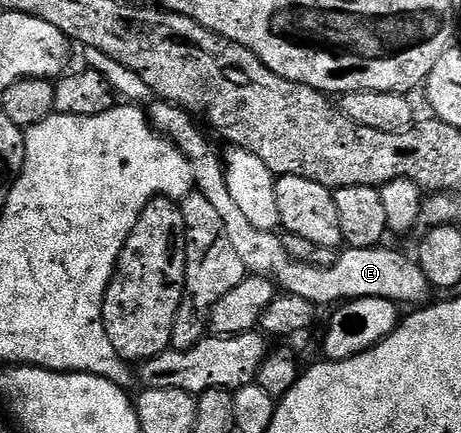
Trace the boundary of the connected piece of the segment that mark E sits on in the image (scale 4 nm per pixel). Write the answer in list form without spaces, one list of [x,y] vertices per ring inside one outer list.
[[[155,100],[150,103],[149,117],[152,126],[189,160],[195,177],[195,190],[205,196],[205,200],[209,200],[209,204],[213,204],[213,209],[221,215],[221,220],[225,220],[225,232],[229,232],[229,240],[241,264],[245,264],[248,275],[269,278],[282,293],[301,296],[301,300],[309,300],[316,308],[334,307],[362,298],[380,298],[396,304],[423,304],[430,299],[427,297],[433,294],[433,288],[418,261],[414,257],[406,258],[399,250],[386,250],[383,244],[373,248],[344,249],[332,266],[311,266],[308,262],[294,261],[276,231],[253,228],[253,224],[237,209],[223,175],[224,159],[215,156],[202,132],[195,127],[196,119],[188,111],[174,102]]]

